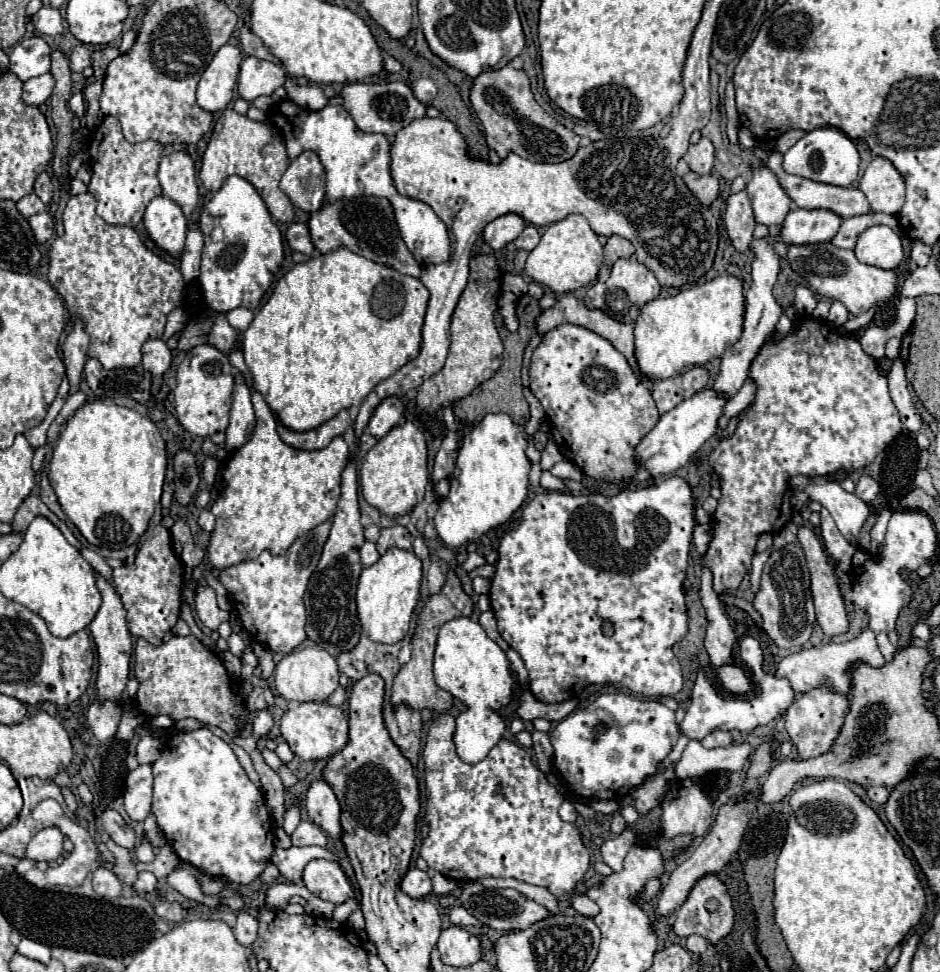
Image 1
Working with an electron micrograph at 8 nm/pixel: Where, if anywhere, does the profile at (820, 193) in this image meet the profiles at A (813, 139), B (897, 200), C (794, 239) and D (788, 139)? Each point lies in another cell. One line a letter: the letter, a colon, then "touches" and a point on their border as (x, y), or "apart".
A: touches (810, 179)
B: touches (866, 198)
C: touches (820, 208)
D: touches (776, 151)

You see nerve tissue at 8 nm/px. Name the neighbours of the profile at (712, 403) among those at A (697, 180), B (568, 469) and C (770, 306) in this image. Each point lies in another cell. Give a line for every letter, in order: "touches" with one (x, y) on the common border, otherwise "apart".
A: apart
B: apart
C: touches (717, 393)

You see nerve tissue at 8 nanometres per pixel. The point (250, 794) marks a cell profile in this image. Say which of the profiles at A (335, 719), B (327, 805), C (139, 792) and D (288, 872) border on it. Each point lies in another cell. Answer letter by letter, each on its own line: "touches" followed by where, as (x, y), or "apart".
A: apart
B: apart
C: touches (152, 788)
D: touches (271, 854)

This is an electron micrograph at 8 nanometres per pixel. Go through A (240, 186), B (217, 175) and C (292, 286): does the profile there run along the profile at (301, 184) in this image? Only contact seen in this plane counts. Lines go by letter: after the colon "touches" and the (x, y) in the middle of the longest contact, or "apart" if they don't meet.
A: apart
B: touches (282, 189)
C: apart

